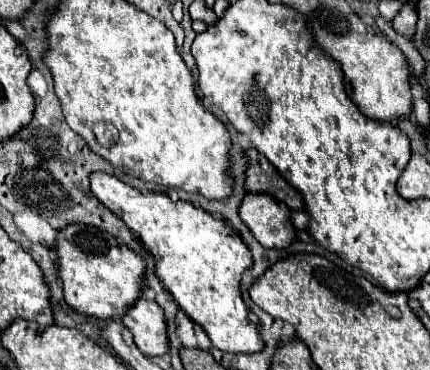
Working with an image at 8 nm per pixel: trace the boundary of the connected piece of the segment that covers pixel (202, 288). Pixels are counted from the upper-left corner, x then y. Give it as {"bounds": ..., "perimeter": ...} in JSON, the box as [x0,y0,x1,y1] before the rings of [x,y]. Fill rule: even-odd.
{"bounds":[90,172,262,354],"perimeter":[[[92,172],[90,190],[148,248],[156,260],[156,276],[180,310],[204,328],[214,348],[246,354],[262,348],[258,328],[250,322],[248,308],[238,290],[242,272],[252,266],[252,256],[236,230],[190,202],[174,202],[166,194],[142,194],[106,172]]]}

